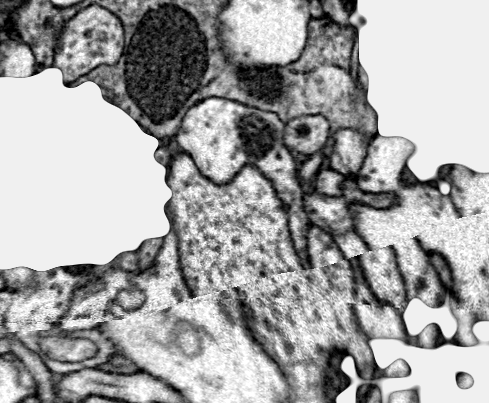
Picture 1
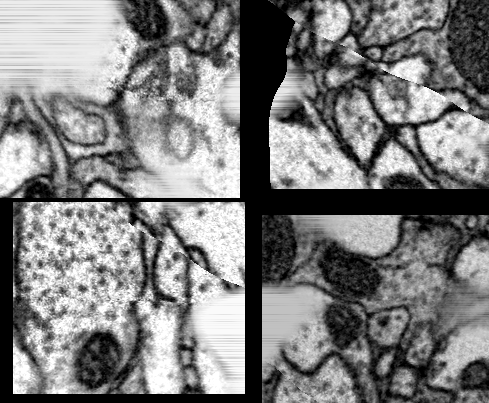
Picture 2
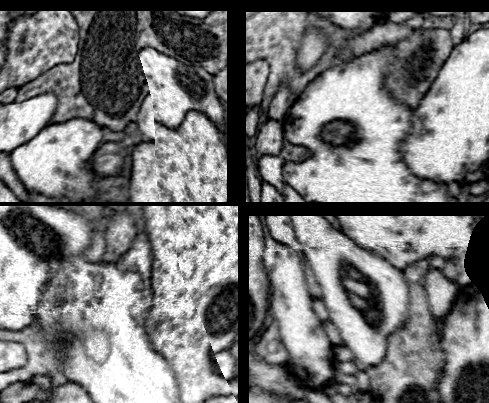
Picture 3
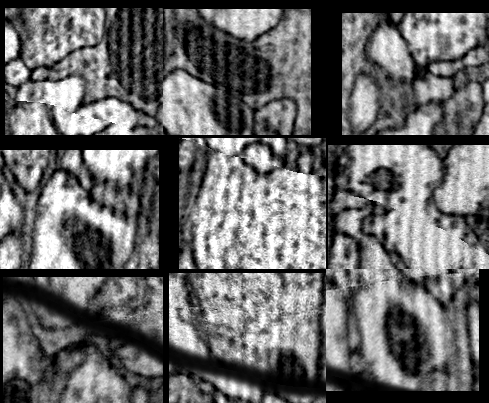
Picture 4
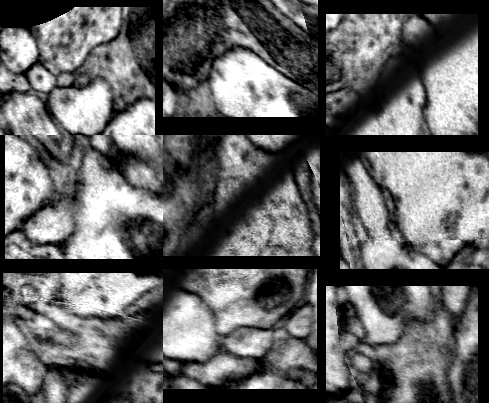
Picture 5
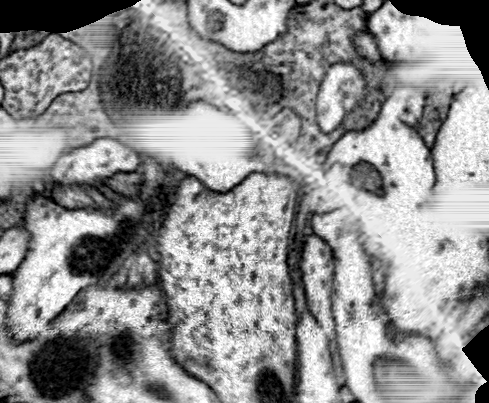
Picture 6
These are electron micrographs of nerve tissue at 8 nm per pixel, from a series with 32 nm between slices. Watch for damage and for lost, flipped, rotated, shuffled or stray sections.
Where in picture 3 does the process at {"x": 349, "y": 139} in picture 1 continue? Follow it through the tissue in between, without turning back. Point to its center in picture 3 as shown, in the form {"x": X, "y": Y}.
{"x": 280, "y": 108}

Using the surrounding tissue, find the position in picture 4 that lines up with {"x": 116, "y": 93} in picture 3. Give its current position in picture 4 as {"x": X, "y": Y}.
{"x": 147, "y": 77}

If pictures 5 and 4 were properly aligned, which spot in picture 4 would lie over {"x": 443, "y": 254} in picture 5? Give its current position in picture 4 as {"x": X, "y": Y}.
{"x": 445, "y": 289}

